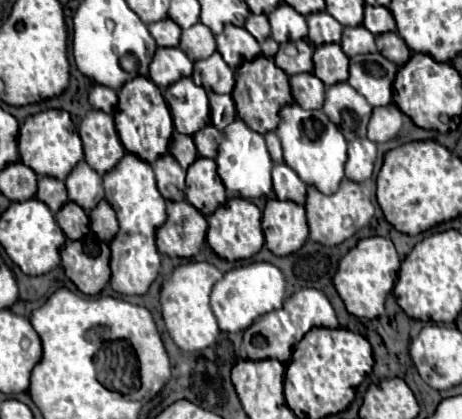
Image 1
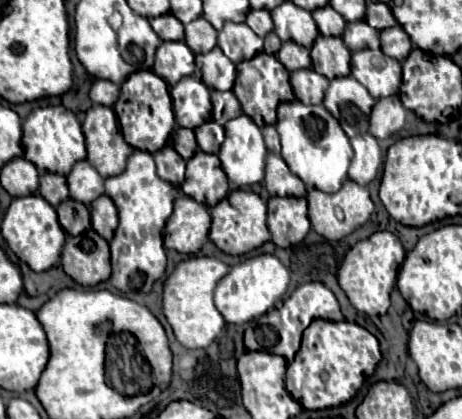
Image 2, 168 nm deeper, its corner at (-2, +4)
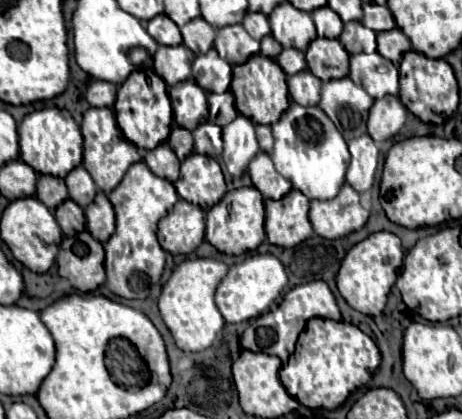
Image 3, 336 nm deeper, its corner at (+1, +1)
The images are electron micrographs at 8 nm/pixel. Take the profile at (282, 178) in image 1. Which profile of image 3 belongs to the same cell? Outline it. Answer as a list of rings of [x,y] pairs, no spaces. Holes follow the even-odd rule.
[[[260,151],[260,155],[248,163],[248,175],[264,199],[282,199],[292,189],[290,181],[274,169],[270,155],[264,151]]]

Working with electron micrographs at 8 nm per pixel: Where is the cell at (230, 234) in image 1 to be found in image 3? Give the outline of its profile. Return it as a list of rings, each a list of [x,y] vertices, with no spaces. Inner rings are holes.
[[[256,187],[232,189],[206,215],[206,239],[226,255],[242,255],[256,249],[264,239],[264,197]]]

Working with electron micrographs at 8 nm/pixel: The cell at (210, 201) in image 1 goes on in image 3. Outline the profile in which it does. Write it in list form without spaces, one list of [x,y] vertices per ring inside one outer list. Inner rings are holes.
[[[190,153],[184,159],[180,179],[174,183],[174,187],[182,199],[206,211],[226,193],[226,181],[218,161],[200,153]]]

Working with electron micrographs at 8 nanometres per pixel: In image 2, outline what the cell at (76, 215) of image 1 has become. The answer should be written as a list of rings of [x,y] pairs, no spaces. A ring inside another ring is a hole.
[[[65,200],[63,204],[59,204],[57,208],[59,214],[59,224],[63,226],[63,230],[69,236],[79,236],[81,232],[85,232],[87,228],[91,228],[91,220],[89,220],[89,210],[85,204],[77,202],[77,200]]]

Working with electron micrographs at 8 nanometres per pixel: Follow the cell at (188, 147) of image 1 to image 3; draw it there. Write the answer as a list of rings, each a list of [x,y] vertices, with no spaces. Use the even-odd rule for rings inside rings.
[[[174,127],[170,137],[168,137],[168,145],[172,147],[172,151],[176,153],[176,157],[180,161],[184,161],[192,151],[194,151],[194,141],[192,141],[192,133],[188,129],[182,127]]]

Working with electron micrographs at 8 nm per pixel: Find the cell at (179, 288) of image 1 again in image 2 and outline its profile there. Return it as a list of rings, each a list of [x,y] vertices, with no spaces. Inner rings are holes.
[[[191,256],[177,264],[173,274],[165,280],[163,288],[163,312],[171,324],[177,340],[185,348],[207,348],[223,330],[225,320],[213,304],[215,284],[227,274],[227,266],[209,256]]]

